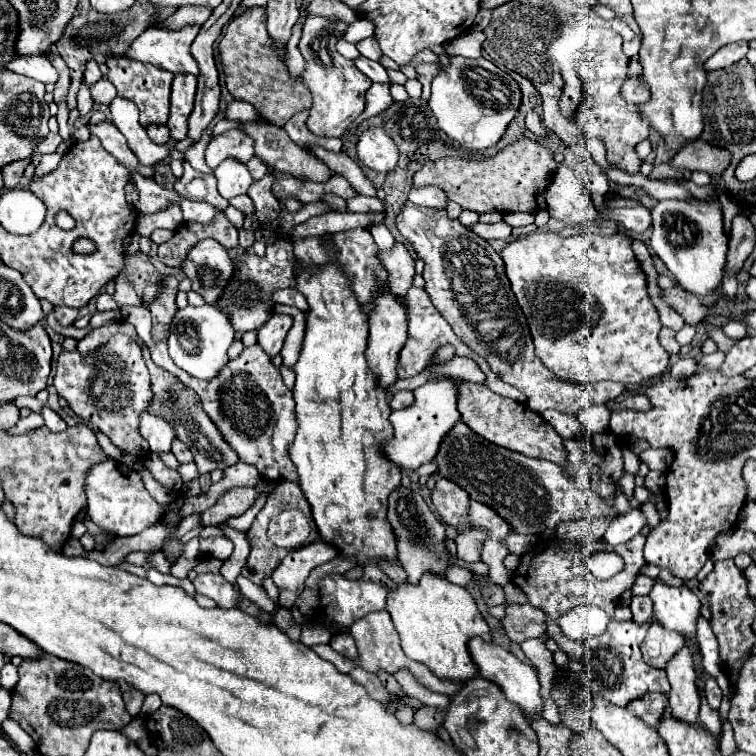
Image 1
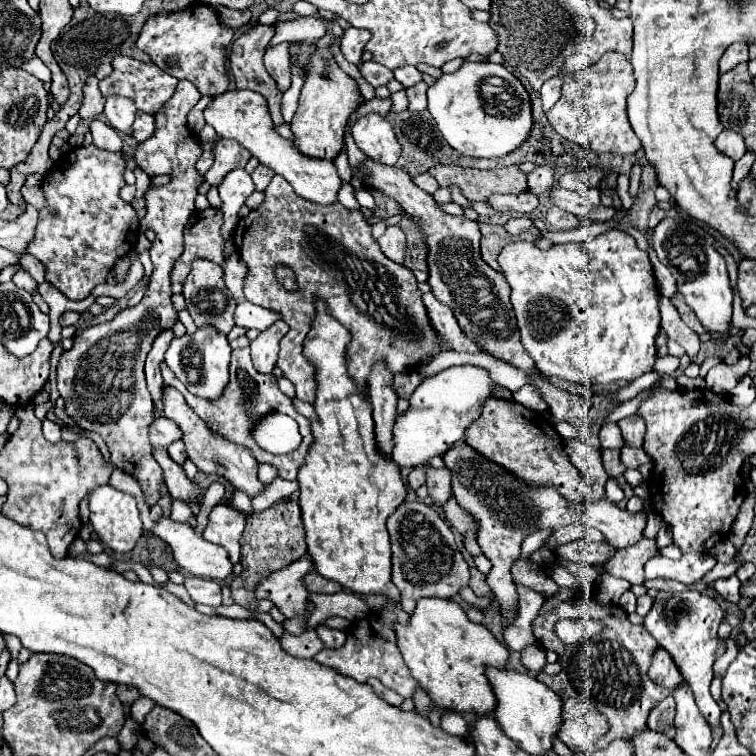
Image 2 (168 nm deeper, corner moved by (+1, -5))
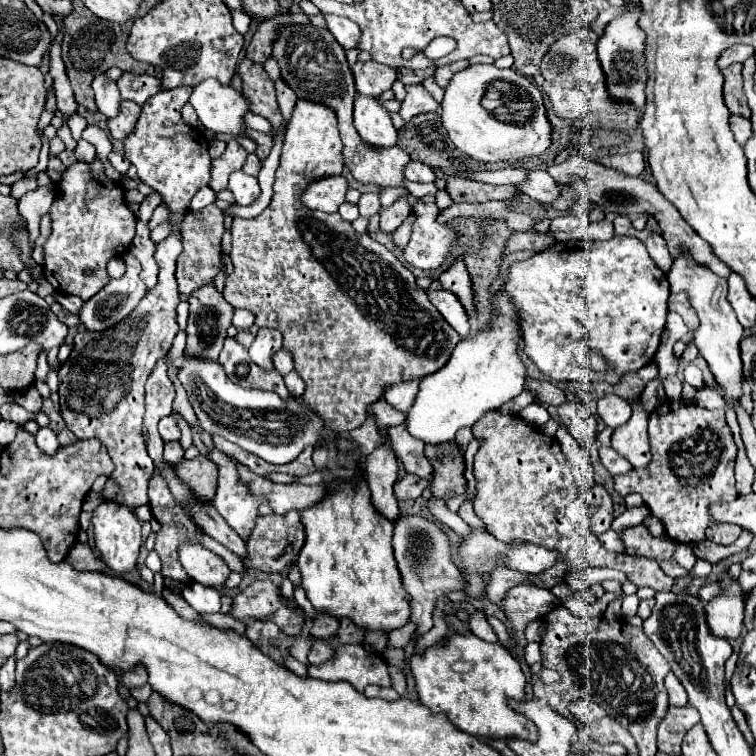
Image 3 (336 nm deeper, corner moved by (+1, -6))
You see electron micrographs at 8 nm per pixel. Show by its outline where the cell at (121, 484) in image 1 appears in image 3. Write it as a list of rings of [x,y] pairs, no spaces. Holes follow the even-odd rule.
[[[104,500],[92,512],[82,511],[79,516],[79,524],[81,531],[86,531],[90,525],[94,524],[96,548],[108,568],[112,568],[118,574],[132,572],[136,568],[136,558],[138,558],[142,540],[140,540],[140,522],[136,518],[134,510],[130,510],[128,506],[122,506],[118,502],[112,502],[112,500]]]

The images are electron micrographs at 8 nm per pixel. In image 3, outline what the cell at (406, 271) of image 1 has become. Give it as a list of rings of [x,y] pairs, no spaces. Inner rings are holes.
[[[396,200],[390,208],[380,210],[380,230],[386,232],[386,234],[394,232],[394,230],[406,220],[408,214],[410,214],[410,206],[408,206],[408,202],[404,202],[404,200]]]

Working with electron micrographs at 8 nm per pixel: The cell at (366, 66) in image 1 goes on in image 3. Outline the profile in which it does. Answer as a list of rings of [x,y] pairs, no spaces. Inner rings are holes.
[[[324,14],[324,18],[328,22],[328,30],[338,40],[338,44],[342,44],[344,50],[358,48],[358,38],[362,36],[362,32],[352,20],[340,18],[340,16],[334,16],[334,14]]]

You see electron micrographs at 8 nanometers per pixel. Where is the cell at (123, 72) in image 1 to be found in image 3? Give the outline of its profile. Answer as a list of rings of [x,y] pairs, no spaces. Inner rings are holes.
[[[124,72],[116,84],[122,94],[122,100],[134,100],[140,106],[162,90],[160,78],[148,74],[134,74],[134,72]]]

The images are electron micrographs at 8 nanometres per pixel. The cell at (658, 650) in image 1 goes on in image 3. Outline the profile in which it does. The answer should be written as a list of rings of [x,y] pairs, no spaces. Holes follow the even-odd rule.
[[[672,672],[664,678],[664,688],[666,688],[668,696],[670,696],[670,704],[674,704],[674,706],[684,706],[684,704],[688,704],[686,690],[684,690],[684,686],[678,682],[678,678],[676,678]]]

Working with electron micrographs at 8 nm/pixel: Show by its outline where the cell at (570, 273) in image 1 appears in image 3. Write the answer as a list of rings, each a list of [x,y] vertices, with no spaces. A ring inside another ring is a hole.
[[[614,236],[606,242],[556,242],[548,250],[538,252],[528,260],[510,264],[504,290],[520,316],[520,330],[526,342],[524,350],[548,378],[562,382],[606,380],[610,384],[616,384],[622,374],[636,372],[652,362],[666,324],[666,302],[670,296],[666,274],[648,256],[644,244],[632,236]],[[580,340],[584,340],[588,348],[608,348],[608,370],[586,372],[586,368],[578,364],[574,356],[574,342]]]

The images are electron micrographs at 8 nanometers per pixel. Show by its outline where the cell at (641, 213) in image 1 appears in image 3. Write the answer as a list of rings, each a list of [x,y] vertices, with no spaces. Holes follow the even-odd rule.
[[[530,170],[528,180],[516,188],[542,206],[550,206],[560,198],[558,184],[554,182],[554,178],[550,178],[550,174],[546,174],[546,170]]]

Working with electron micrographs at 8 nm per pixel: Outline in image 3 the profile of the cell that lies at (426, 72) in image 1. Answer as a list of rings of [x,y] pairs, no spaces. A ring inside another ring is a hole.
[[[422,84],[408,86],[406,98],[404,98],[402,108],[400,108],[400,116],[408,122],[412,116],[418,116],[422,112],[434,112],[438,106],[440,104],[430,96],[430,92]]]

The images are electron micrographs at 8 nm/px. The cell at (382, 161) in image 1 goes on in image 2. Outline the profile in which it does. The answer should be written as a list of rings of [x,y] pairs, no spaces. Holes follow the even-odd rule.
[[[368,113],[360,117],[352,127],[352,135],[364,155],[386,165],[396,165],[400,157],[400,145],[392,125],[384,115]]]

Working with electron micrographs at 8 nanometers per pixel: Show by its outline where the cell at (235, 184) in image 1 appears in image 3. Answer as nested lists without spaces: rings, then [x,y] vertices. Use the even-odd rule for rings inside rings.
[[[242,170],[230,174],[230,184],[228,184],[228,190],[234,194],[234,200],[236,204],[250,204],[258,198],[260,194],[260,188],[258,188],[258,180],[254,176],[248,176],[244,174]]]

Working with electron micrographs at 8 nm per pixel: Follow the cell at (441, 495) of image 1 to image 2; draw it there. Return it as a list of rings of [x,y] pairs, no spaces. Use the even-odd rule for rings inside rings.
[[[426,465],[426,487],[428,487],[428,495],[432,497],[432,501],[434,501],[438,507],[452,497],[450,477],[452,477],[450,469],[446,469],[446,467],[434,469],[434,467]]]

